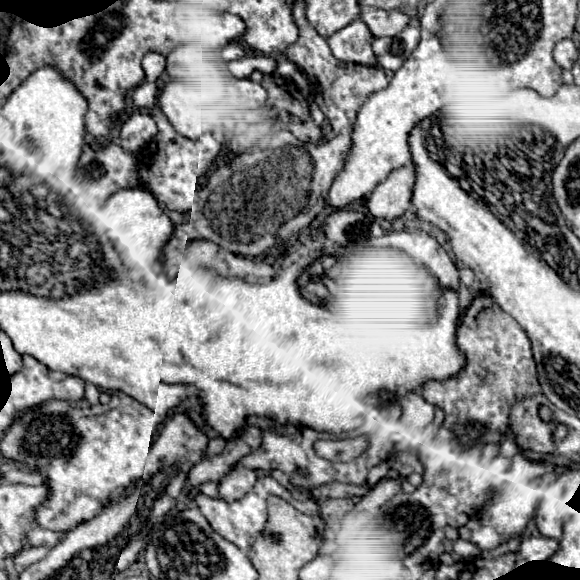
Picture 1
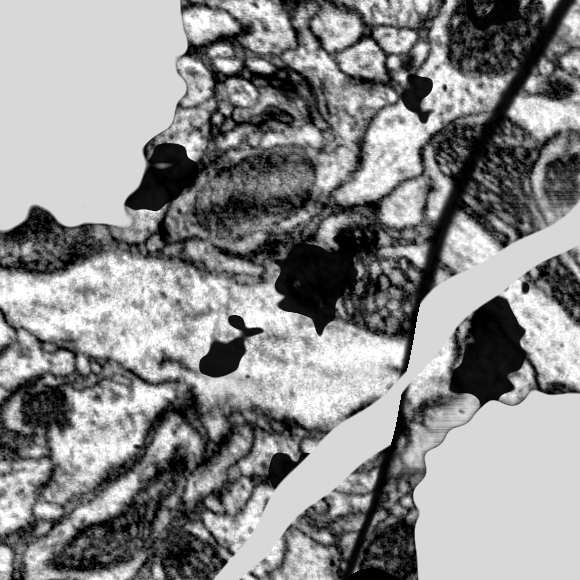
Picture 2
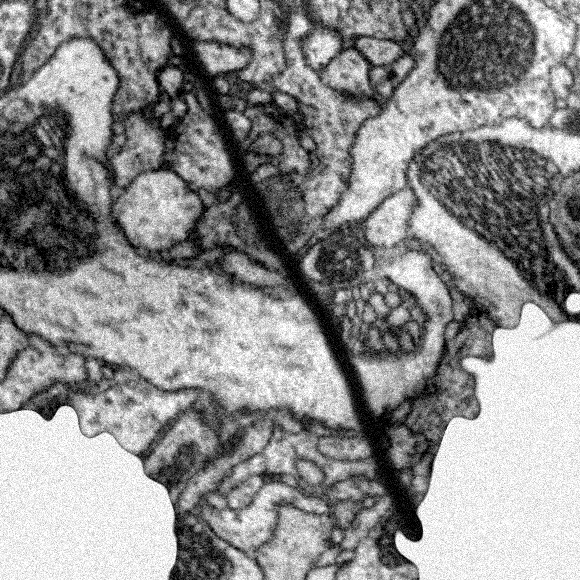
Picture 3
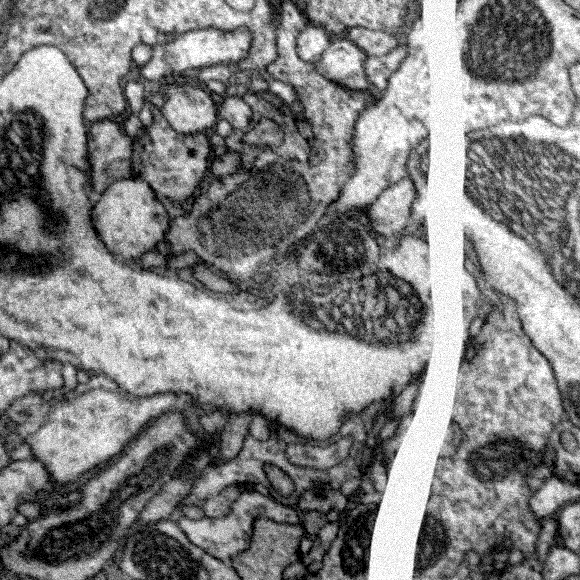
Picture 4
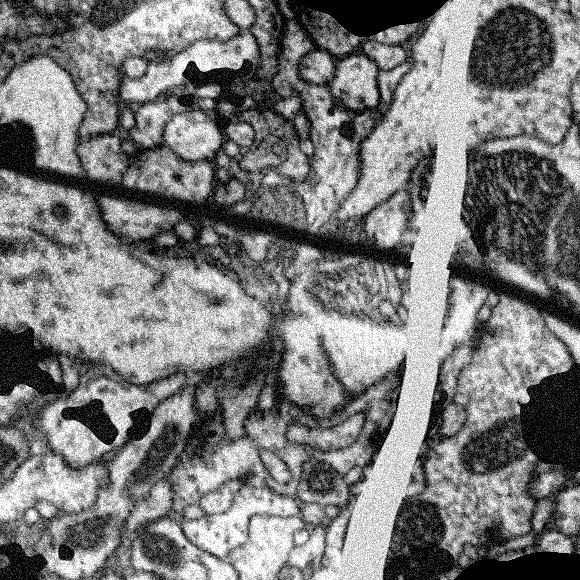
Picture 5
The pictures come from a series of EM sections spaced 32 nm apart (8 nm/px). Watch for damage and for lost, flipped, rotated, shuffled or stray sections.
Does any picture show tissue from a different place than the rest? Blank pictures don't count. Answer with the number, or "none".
none

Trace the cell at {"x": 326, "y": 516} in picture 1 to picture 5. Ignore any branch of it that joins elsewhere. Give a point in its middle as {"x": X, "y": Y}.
{"x": 314, "y": 514}

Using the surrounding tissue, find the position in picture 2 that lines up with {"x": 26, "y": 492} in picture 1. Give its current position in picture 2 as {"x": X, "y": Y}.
{"x": 24, "y": 466}

